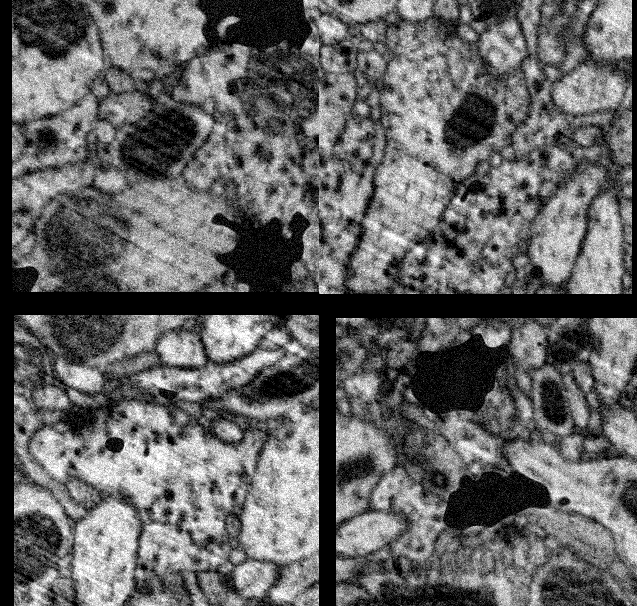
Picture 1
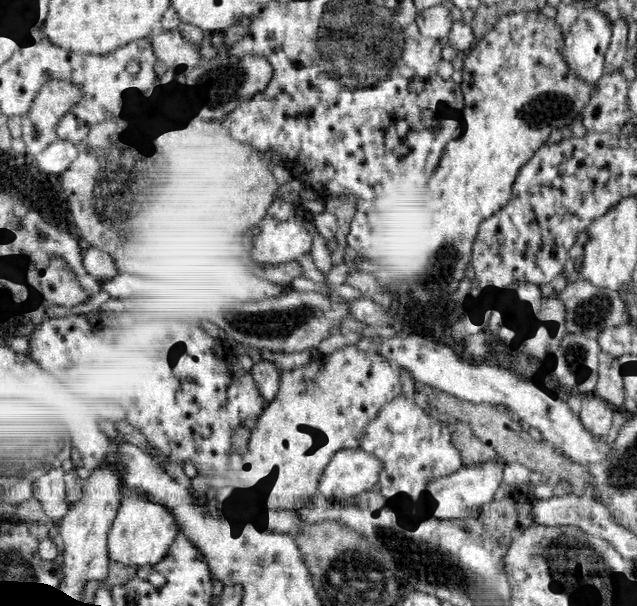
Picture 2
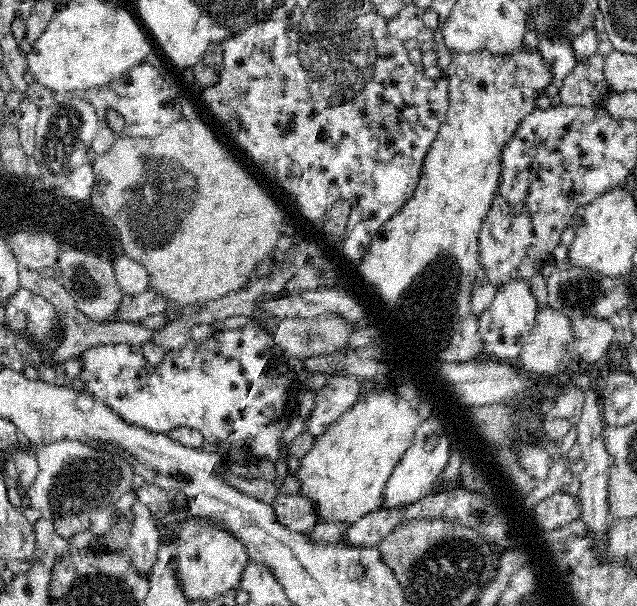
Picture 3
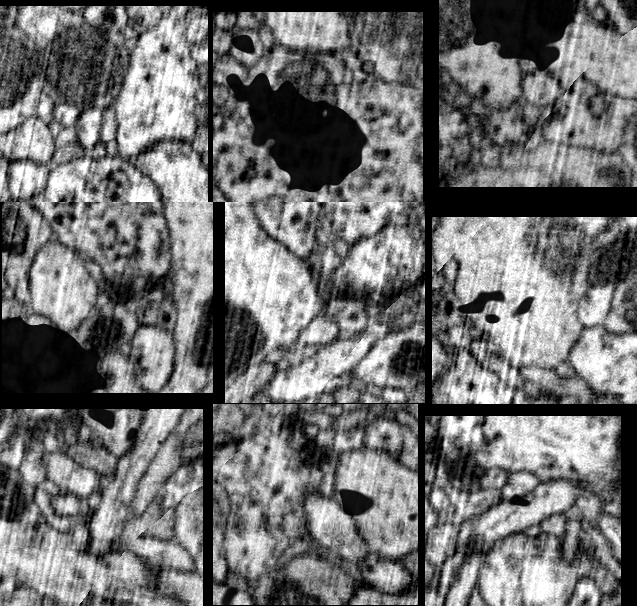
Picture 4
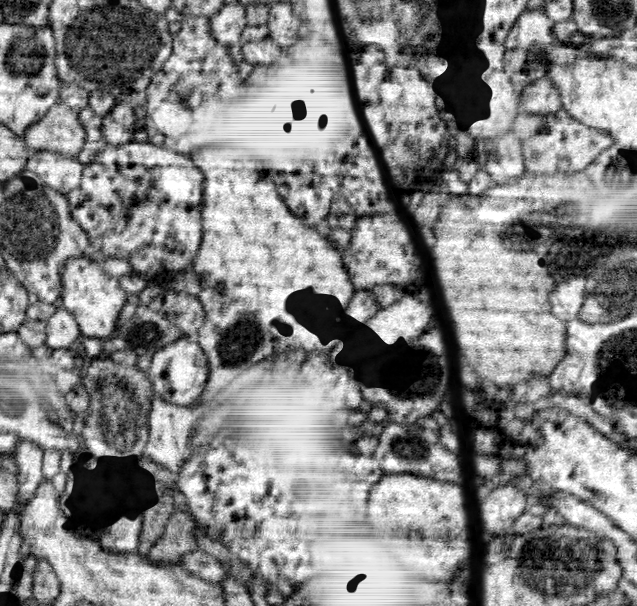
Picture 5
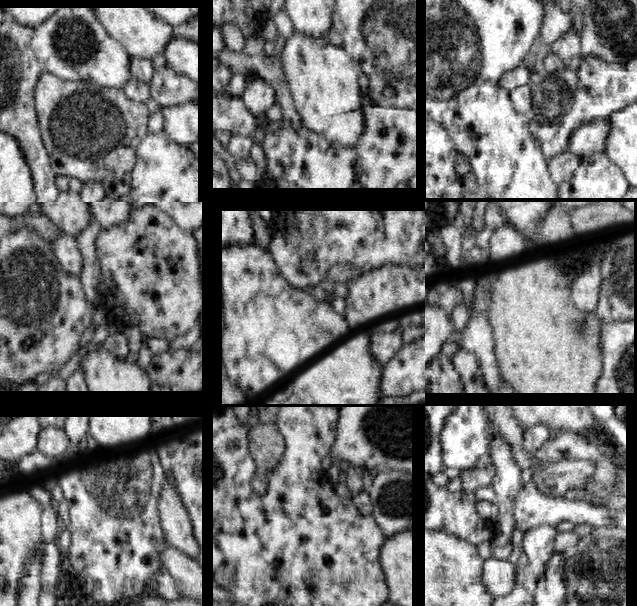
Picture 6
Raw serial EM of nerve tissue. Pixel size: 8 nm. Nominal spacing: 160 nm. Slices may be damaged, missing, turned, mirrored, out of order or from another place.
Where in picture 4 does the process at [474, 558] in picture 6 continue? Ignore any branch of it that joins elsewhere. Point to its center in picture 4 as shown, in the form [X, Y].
[395, 509]

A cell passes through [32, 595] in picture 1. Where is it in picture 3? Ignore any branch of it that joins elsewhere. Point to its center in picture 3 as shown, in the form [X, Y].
[142, 546]

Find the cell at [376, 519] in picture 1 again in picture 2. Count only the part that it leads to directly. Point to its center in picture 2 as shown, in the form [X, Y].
[351, 472]

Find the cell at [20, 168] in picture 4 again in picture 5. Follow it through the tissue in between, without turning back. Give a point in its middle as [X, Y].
[63, 174]

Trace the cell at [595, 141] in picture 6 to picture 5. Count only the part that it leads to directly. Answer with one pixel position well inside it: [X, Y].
[542, 98]

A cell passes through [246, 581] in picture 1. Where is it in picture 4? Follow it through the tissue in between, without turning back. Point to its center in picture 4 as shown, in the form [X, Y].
[441, 546]

